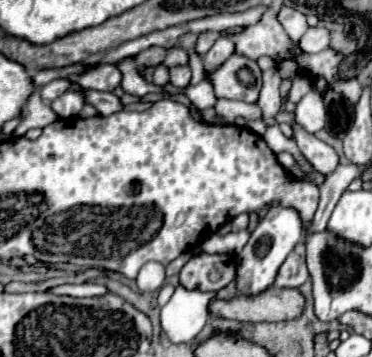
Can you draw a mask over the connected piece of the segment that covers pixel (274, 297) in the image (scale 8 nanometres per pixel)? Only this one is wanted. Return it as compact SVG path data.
M270 287L258 295L236 295L228 301L216 299L208 305L210 315L236 321L286 321L302 313L304 297L298 289Z

